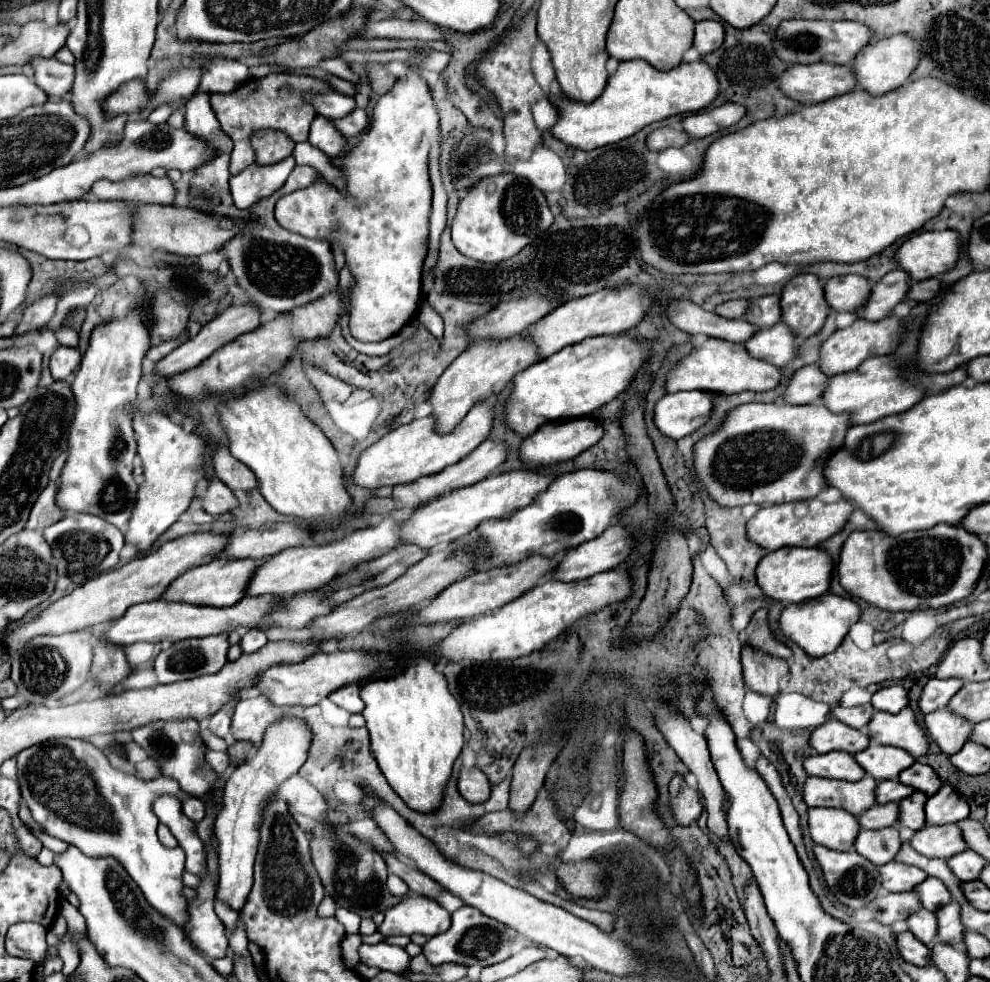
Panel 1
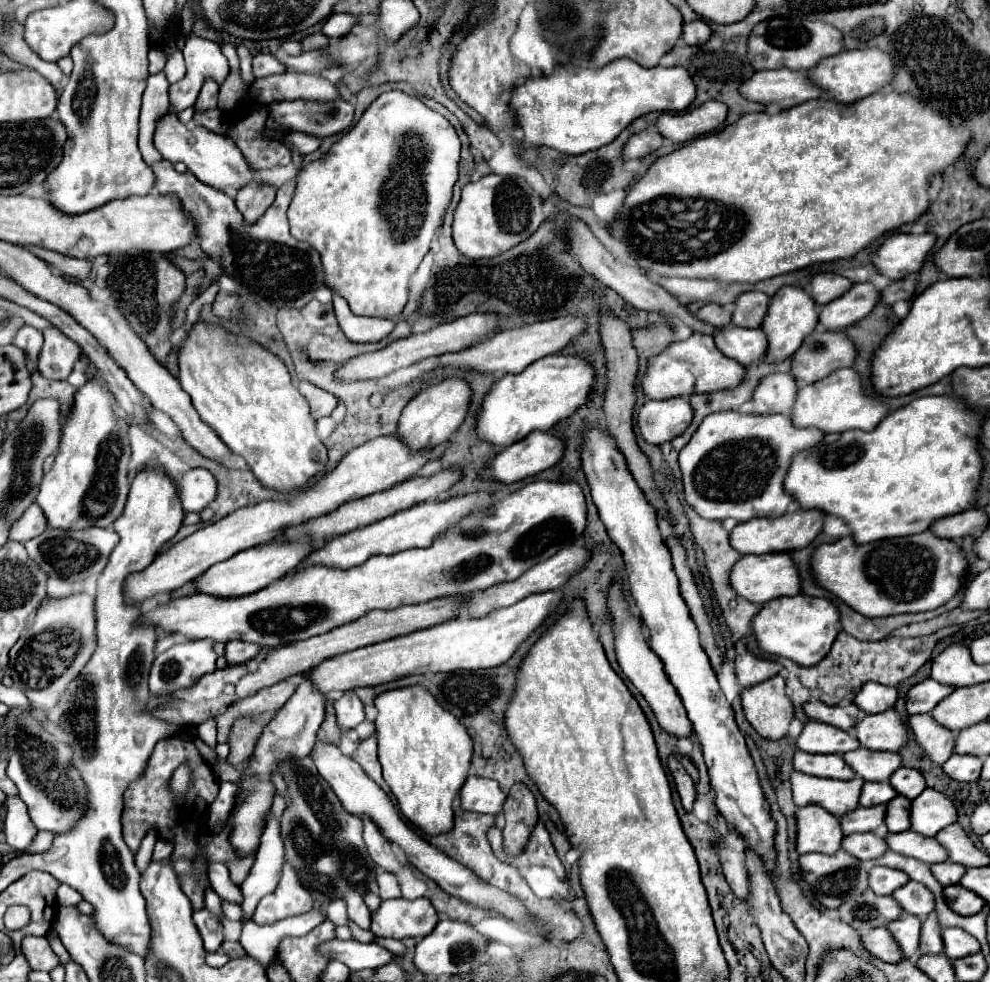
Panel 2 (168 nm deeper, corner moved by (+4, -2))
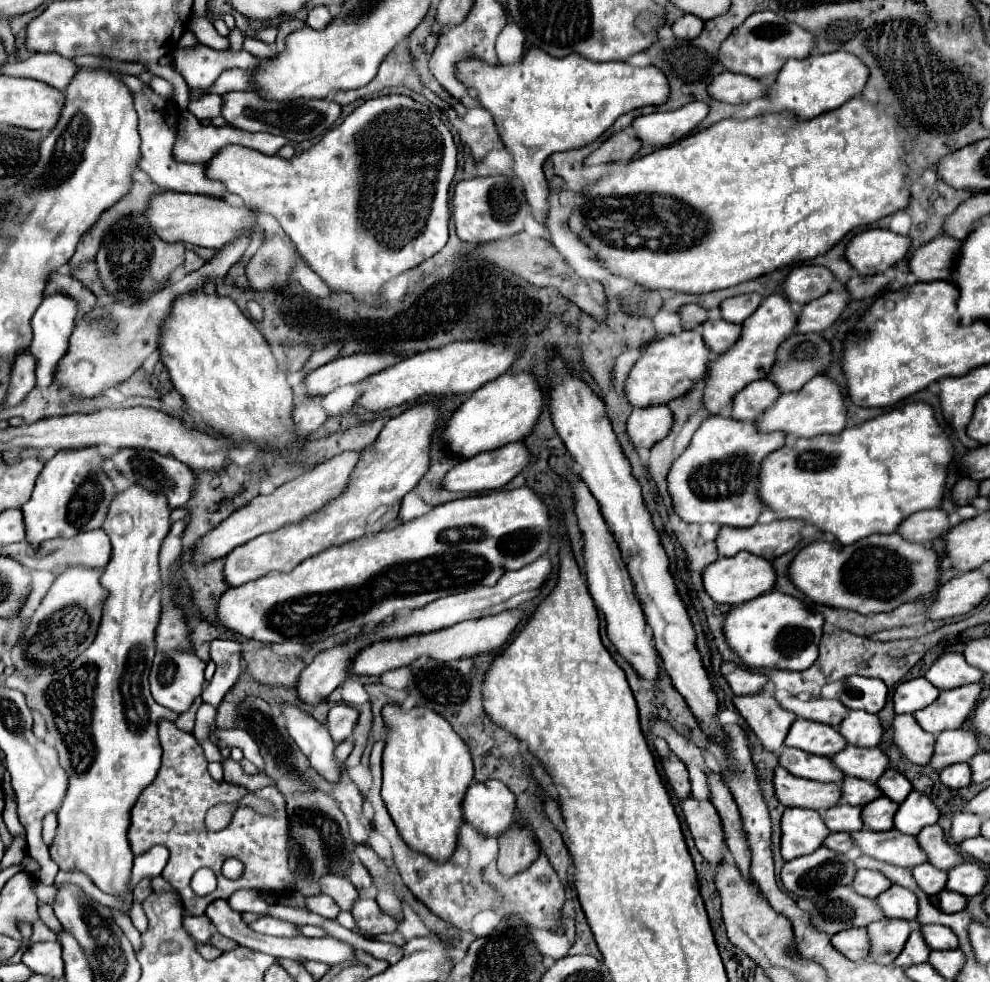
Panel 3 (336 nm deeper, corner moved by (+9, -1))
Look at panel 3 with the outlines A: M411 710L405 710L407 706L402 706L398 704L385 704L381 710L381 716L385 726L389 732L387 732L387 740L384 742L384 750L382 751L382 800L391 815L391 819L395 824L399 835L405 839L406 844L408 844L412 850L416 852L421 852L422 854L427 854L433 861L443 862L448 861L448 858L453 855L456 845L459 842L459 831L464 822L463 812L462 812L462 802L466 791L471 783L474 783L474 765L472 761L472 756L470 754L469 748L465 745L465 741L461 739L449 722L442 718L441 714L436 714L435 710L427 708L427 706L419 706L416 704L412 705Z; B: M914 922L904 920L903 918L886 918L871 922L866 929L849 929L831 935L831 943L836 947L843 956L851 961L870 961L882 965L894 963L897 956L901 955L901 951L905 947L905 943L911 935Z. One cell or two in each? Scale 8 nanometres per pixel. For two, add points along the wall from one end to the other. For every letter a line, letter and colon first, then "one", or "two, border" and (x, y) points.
A: one
B: two, border (866, 929), (869, 941), (867, 959)

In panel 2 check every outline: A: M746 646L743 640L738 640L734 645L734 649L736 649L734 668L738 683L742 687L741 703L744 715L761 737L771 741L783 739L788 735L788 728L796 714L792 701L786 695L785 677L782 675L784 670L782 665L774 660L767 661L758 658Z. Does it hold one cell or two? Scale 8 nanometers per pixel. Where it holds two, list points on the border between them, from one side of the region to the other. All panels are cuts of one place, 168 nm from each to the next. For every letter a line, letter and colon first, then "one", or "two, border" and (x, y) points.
A: two, border (781, 674), (775, 674), (742, 690)

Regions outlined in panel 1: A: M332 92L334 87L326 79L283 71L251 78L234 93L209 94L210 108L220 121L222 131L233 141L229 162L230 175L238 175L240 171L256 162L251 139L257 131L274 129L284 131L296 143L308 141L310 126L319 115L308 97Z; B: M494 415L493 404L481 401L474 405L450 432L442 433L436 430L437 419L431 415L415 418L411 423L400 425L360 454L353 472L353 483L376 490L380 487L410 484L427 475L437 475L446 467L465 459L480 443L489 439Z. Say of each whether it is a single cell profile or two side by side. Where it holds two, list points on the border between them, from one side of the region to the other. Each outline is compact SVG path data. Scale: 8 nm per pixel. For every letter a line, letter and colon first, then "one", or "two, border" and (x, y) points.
A: one
B: one

